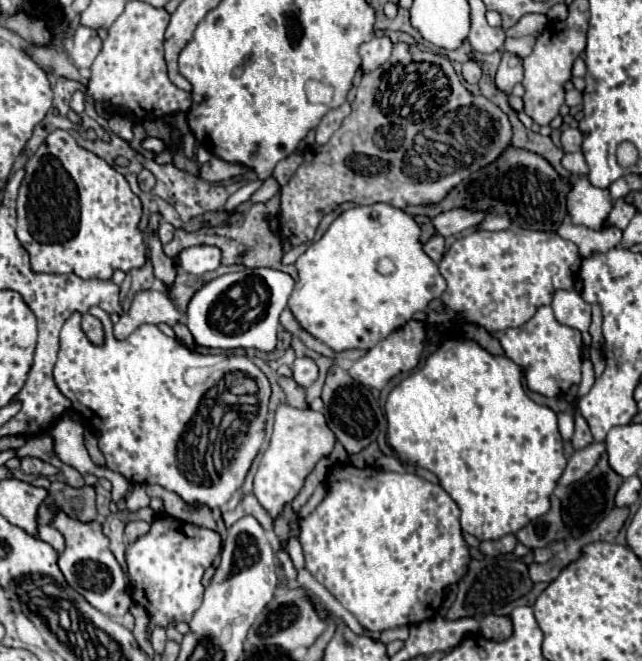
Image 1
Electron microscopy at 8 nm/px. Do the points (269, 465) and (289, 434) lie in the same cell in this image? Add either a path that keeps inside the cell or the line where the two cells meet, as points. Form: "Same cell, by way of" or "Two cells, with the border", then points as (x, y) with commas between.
Same cell, by way of (286, 453)

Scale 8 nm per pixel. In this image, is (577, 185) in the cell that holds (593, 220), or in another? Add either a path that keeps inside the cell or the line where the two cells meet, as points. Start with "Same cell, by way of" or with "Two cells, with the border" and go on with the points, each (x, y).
Same cell, by way of (574, 204)

